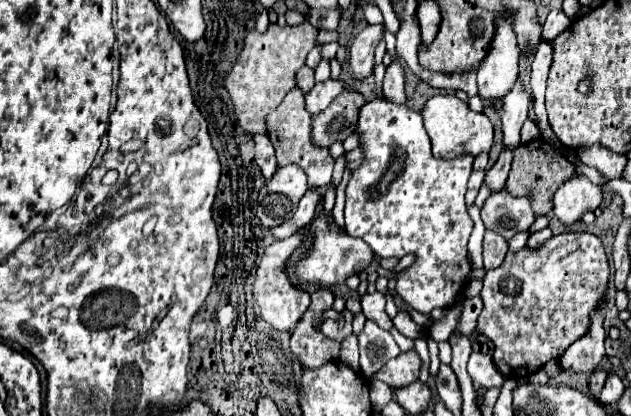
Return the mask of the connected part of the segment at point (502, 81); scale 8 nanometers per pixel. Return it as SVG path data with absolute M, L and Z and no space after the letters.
M499 18L491 52L477 70L479 96L487 102L501 100L519 78L519 48L511 26Z

